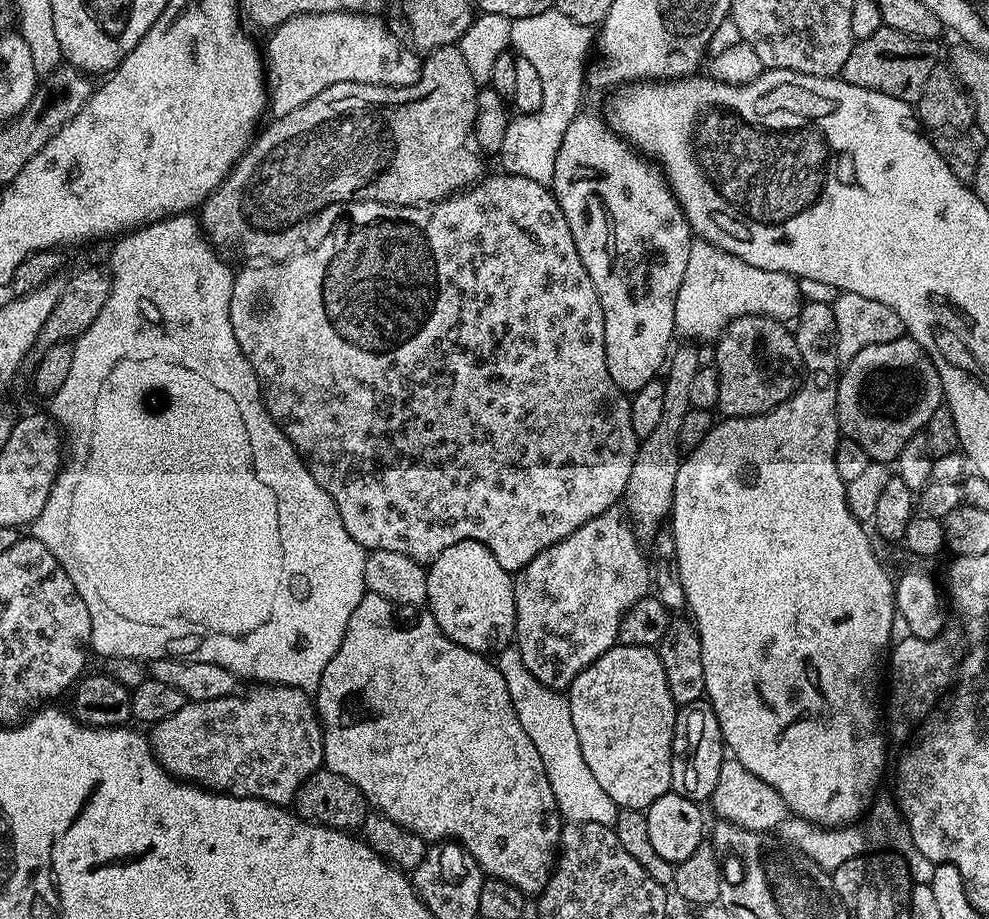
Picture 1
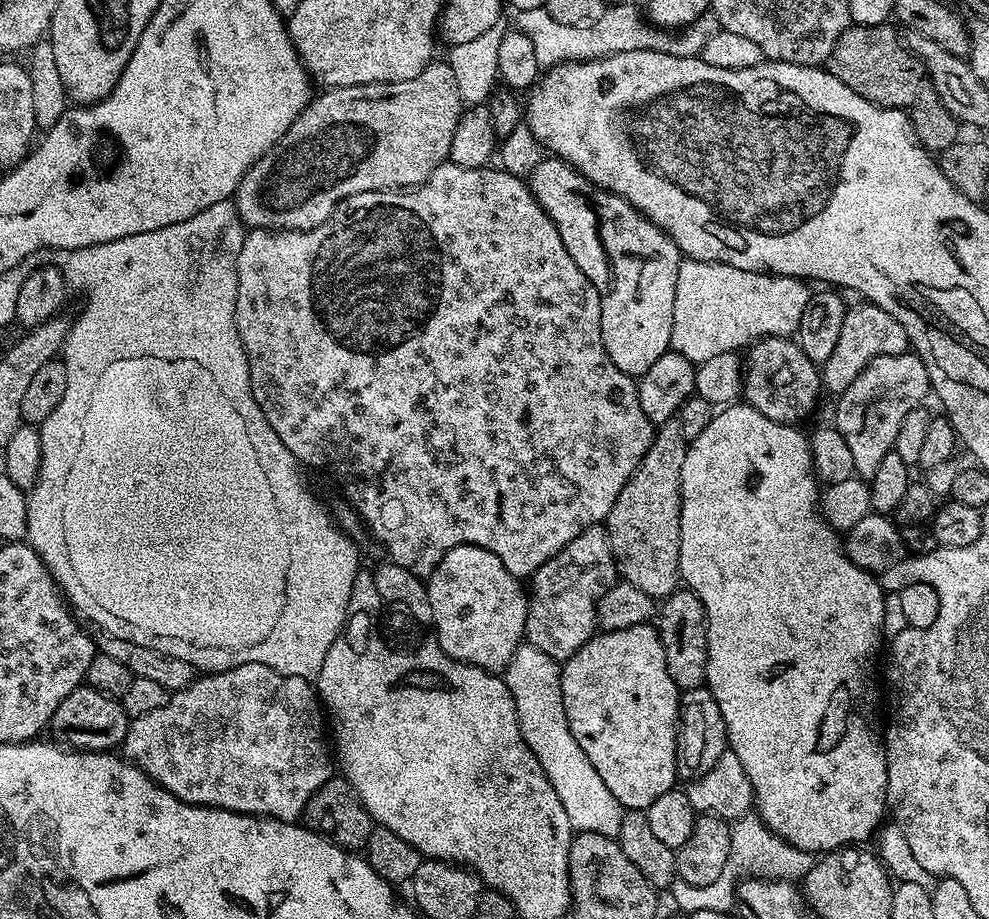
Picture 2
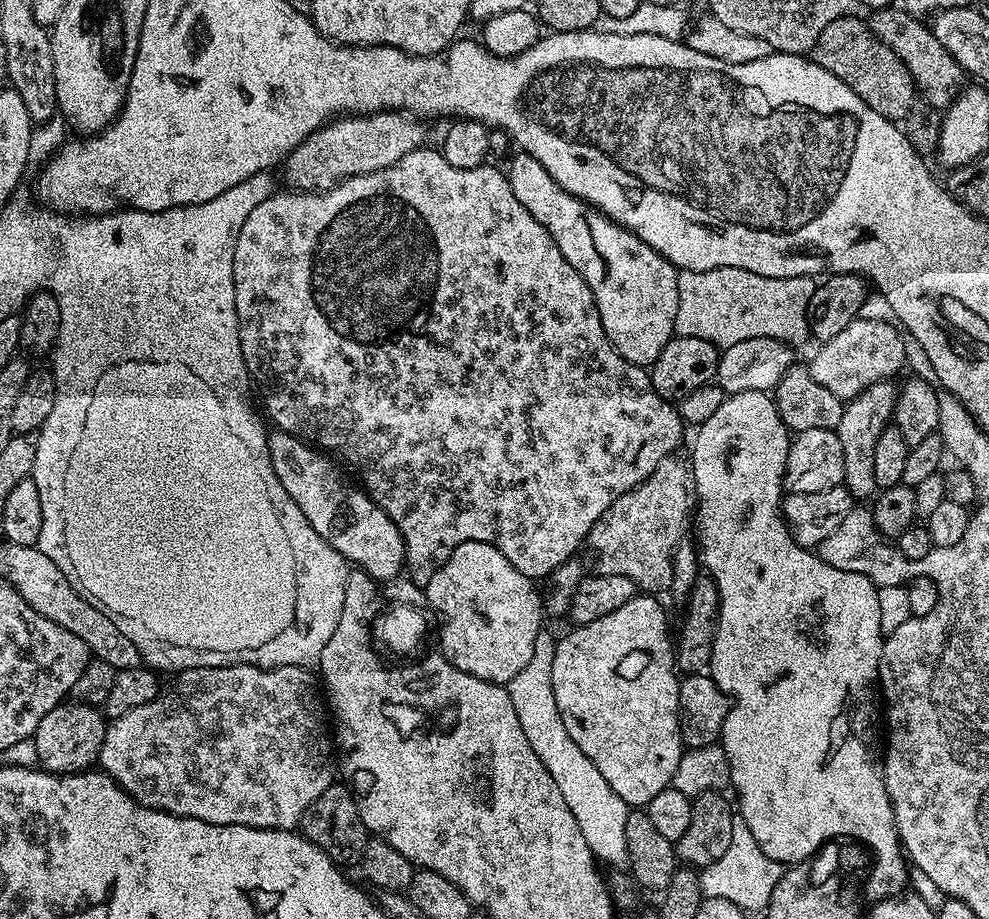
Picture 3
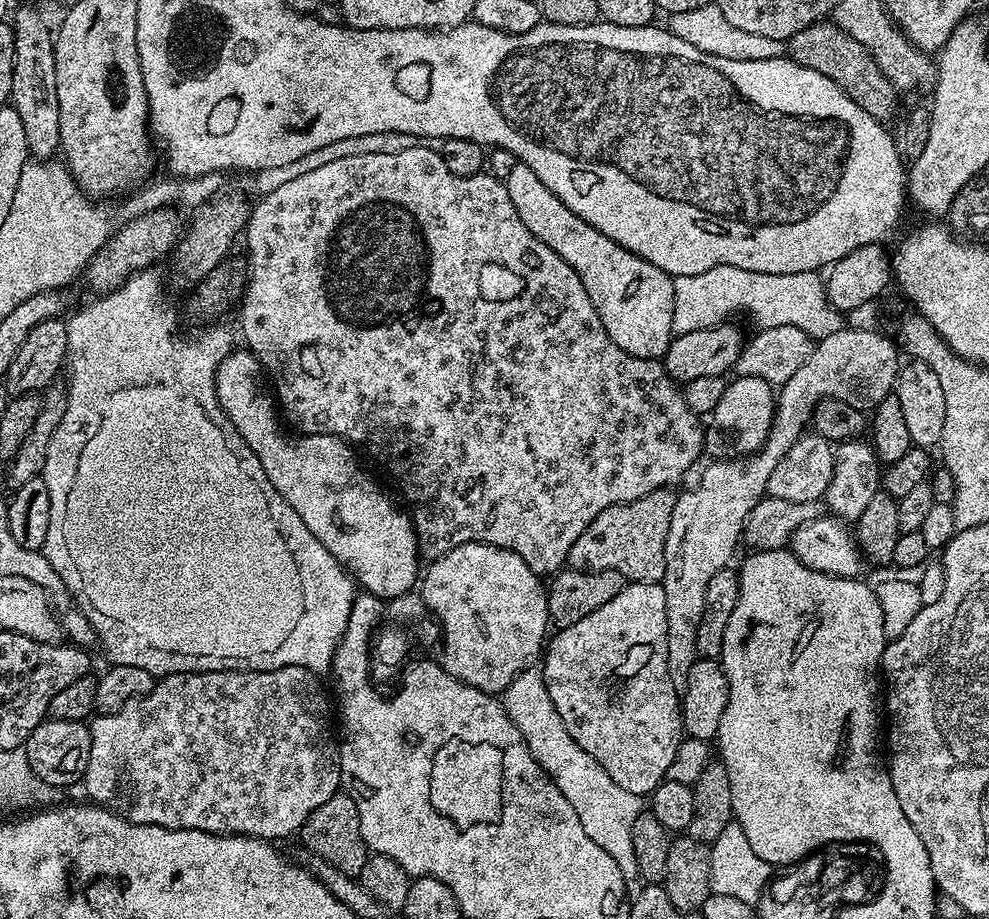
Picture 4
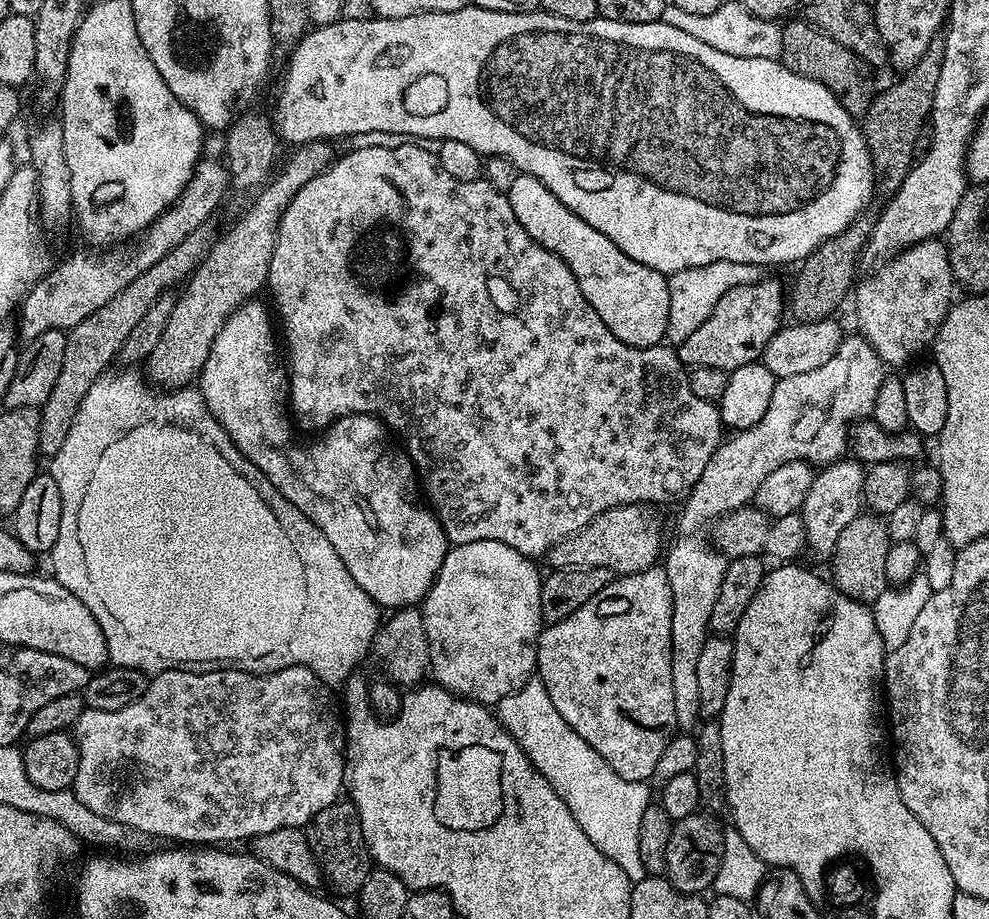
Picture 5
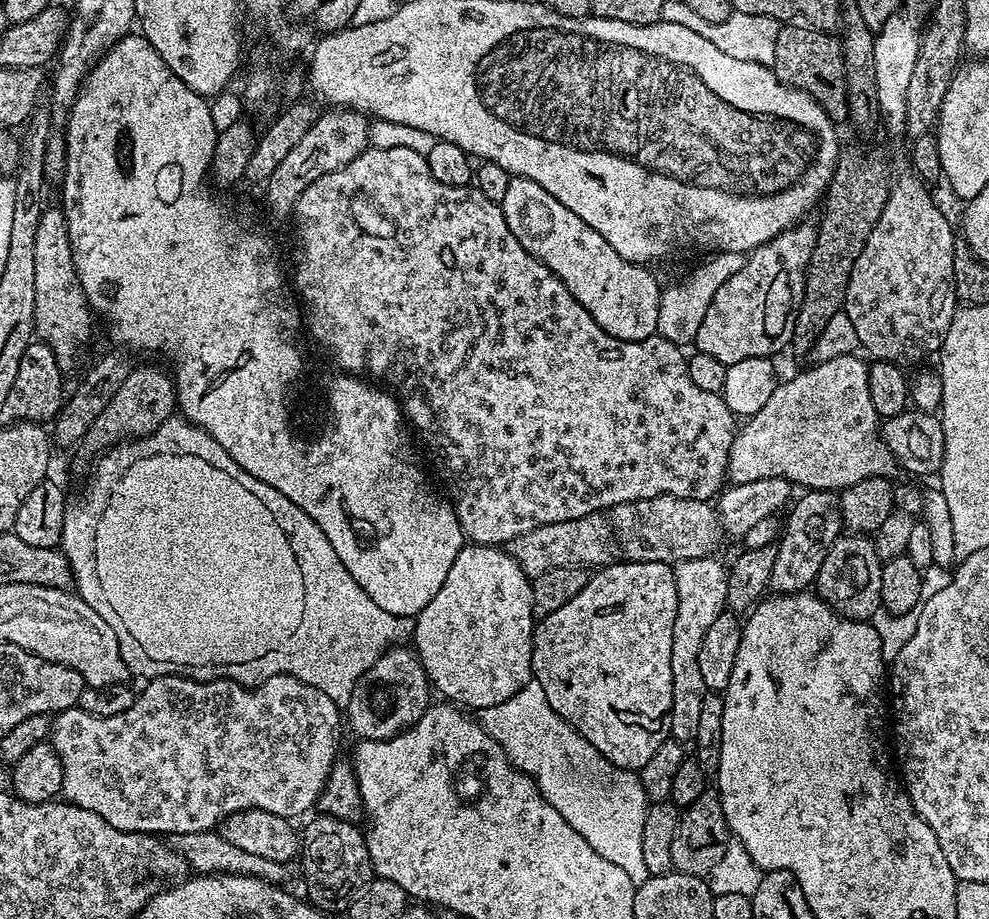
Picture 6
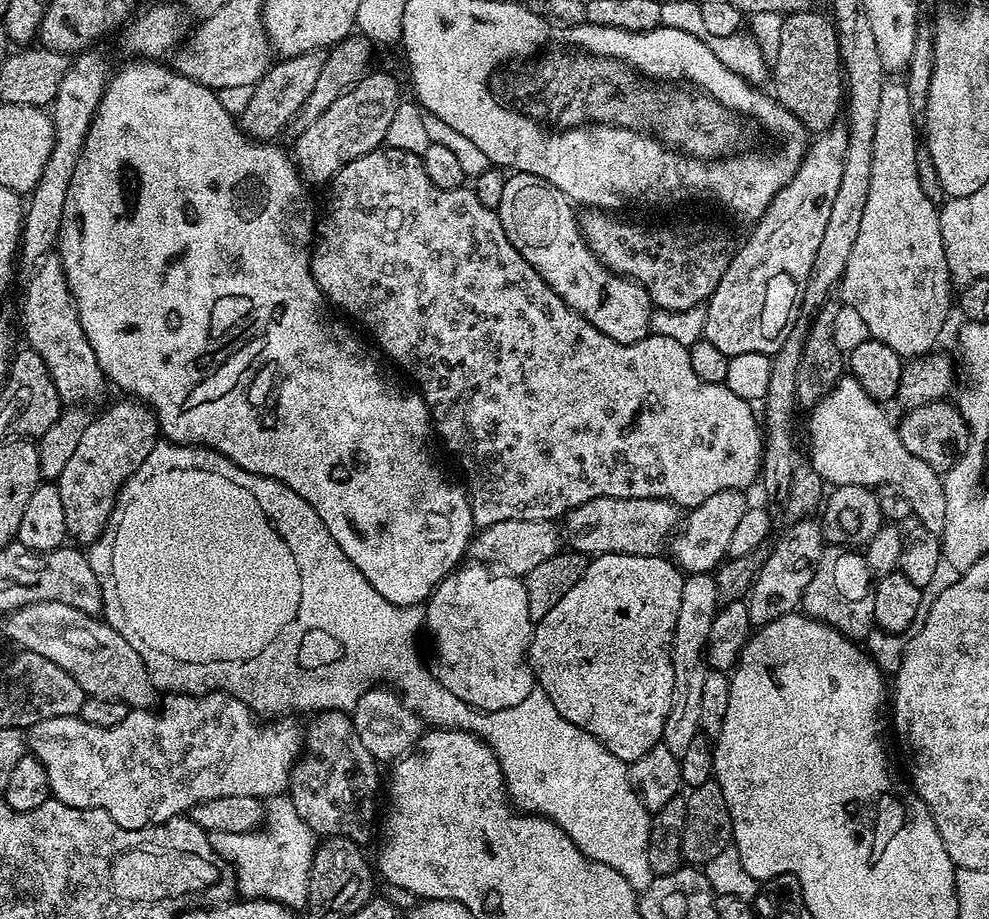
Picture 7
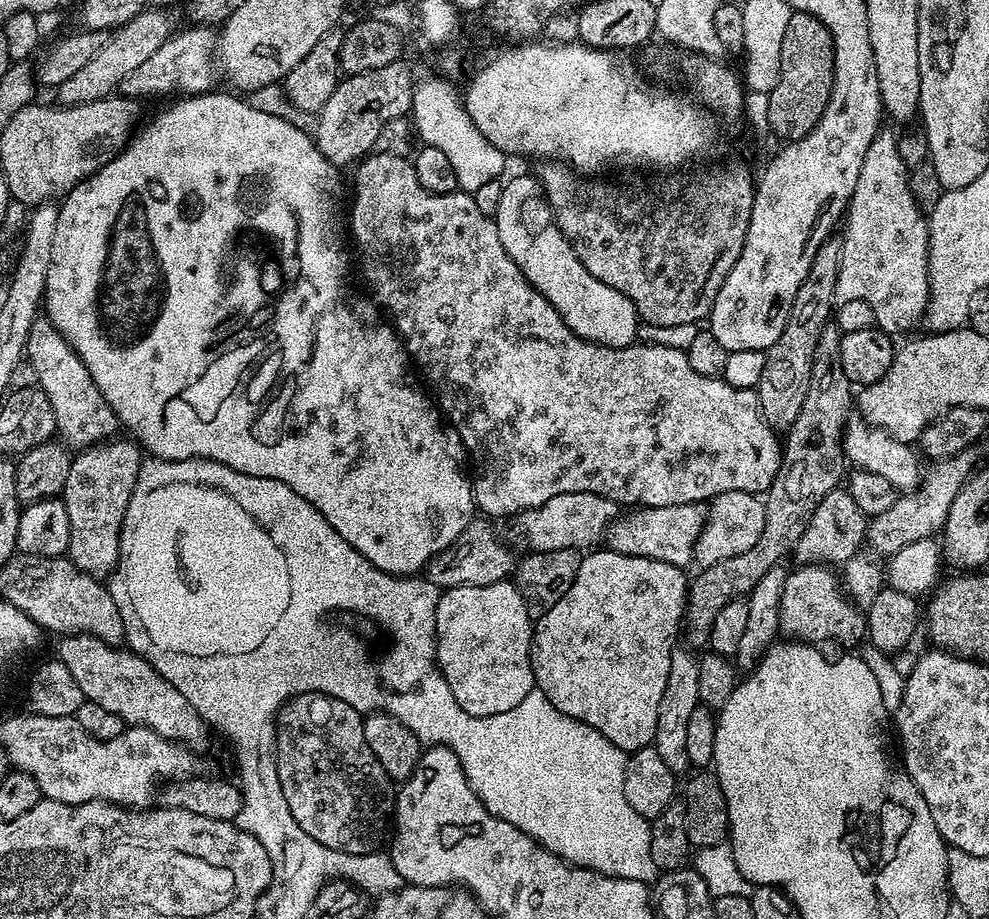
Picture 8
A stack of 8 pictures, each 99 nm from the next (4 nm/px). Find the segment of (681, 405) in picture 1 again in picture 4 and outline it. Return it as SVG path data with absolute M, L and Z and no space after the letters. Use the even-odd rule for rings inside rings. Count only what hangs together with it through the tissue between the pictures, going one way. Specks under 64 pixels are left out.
M659 488L634 502L615 504L602 510L602 514L578 534L578 542L570 546L567 567L578 572L618 570L625 581L641 584L663 581L666 534L670 534L670 514L674 514L676 498L677 493L672 488Z

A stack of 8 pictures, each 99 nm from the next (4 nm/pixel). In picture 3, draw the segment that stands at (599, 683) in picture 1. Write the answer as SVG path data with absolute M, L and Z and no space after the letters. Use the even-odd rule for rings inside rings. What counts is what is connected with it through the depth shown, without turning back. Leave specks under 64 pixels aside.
M637 594L626 606L620 606L610 614L598 618L589 624L582 624L573 627L573 632L562 635L556 641L556 653L554 654L554 702L558 702L558 714L562 714L562 722L566 722L566 730L570 738L574 738L574 743L578 745L578 750L598 766L602 773L602 778L610 782L610 790L622 798L630 806L646 806L650 798L662 794L671 785L674 778L674 770L678 770L680 757L684 755L686 748L680 739L680 681L676 667L676 658L674 655L674 640L668 636L668 616L664 613L664 608L659 604L657 597L652 594Z

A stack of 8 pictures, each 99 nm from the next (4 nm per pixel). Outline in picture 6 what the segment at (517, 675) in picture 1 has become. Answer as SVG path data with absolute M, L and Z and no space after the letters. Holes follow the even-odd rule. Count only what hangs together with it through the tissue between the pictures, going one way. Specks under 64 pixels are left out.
M535 679L522 686L514 698L506 698L506 702L498 706L479 709L478 722L486 734L506 750L512 765L531 776L546 802L550 802L606 862L619 866L634 885L648 880L646 862L642 859L642 826L646 826L650 801L636 772L614 766L598 754L598 750L550 706Z

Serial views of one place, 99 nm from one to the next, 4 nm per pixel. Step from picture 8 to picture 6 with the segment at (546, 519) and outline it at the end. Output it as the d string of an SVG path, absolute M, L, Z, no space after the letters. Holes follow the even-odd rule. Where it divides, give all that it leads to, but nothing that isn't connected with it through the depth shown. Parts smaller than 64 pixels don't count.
M659 496L622 502L611 508L607 518L619 551L627 559L638 562L662 562L675 566L684 560L703 560L715 553L712 551L726 534L717 509L707 500Z

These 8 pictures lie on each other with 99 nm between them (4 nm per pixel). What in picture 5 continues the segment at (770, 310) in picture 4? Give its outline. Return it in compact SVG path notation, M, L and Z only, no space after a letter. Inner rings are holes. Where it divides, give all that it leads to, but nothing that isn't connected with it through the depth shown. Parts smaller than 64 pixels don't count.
M710 262L710 266L694 266L686 270L678 270L668 276L670 290L670 318L666 322L666 340L669 345L679 346L710 318L714 306L722 299L726 290L734 290L734 286L753 283L758 272L757 265L746 262Z

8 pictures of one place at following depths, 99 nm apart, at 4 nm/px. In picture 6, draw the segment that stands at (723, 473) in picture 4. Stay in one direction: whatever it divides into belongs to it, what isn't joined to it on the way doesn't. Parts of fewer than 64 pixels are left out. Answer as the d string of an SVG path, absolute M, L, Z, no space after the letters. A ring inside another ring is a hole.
M853 354L843 356L842 358L830 358L830 362L822 362L821 364L813 363L812 368L808 368L805 372L800 372L797 376L792 376L788 381L777 383L774 394L770 394L770 398L766 402L766 406L762 406L762 410L758 410L758 414L747 417L739 425L734 442L730 446L730 458L728 459L727 479L732 484L741 484L742 482L758 482L758 478L782 478L793 486L799 486L804 490L843 490L854 486L854 482L862 482L862 478L870 478L871 476L895 477L898 472L898 465L894 454L886 446L886 442L880 437L881 417L877 416L874 410L874 402L870 402L870 382L868 381L868 364L859 360L859 355ZM716 558L703 560L684 560L675 565L676 585L678 586L678 614L674 614L674 642L670 642L670 678L672 679L672 705L668 711L668 731L671 739L681 742L695 741L698 734L698 718L702 711L702 698L706 689L702 682L702 669L698 667L698 654L706 638L706 630L728 608L726 586L728 585L728 568L720 565Z

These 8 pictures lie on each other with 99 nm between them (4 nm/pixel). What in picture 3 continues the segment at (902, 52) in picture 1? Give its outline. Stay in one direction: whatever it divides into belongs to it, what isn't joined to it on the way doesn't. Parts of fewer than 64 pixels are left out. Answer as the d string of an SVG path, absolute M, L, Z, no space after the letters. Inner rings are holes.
M855 14L839 16L818 34L818 42L814 42L810 53L811 60L822 70L830 70L834 78L846 82L870 110L878 110L882 118L893 122L903 122L906 114L910 114L910 106L918 99L916 84L912 81L910 70L876 35L871 27L864 24Z

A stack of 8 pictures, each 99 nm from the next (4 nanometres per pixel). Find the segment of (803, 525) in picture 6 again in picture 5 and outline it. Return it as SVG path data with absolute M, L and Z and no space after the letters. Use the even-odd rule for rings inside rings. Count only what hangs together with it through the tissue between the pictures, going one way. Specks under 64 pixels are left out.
M845 458L836 460L832 464L825 464L816 472L814 482L810 484L810 490L806 493L806 502L802 502L798 515L802 518L804 529L806 530L807 551L813 552L816 556L831 557L834 546L838 542L838 534L854 522L856 516L861 515L862 505L864 504L864 473L865 465L855 458Z

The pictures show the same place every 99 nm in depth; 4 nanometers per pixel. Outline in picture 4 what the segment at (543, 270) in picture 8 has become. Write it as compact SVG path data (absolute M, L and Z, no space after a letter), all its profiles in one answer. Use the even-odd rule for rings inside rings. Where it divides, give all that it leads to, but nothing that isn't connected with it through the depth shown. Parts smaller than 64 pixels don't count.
M517 162L503 182L510 194L510 202L514 202L514 210L518 210L518 218L522 218L522 226L526 226L538 242L546 242L546 246L550 246L550 250L554 250L554 254L582 278L582 286L586 286L586 294L594 310L598 310L606 334L610 334L626 354L660 360L674 338L673 277L606 238L606 234L594 230L590 222L578 218L578 214L553 194L530 166Z

